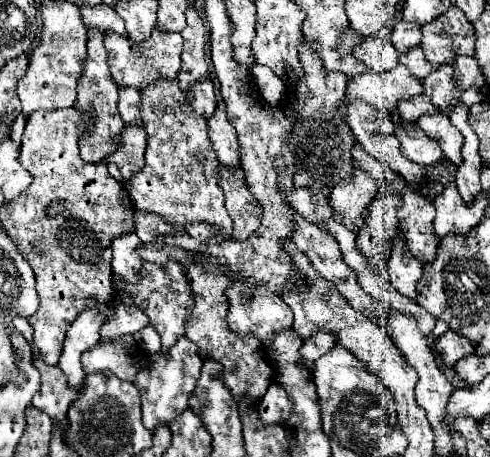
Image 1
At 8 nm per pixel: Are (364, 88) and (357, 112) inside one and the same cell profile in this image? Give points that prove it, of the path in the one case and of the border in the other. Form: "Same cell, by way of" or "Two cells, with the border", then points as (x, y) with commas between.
Two cells, with the border (346, 121), (348, 120), (349, 104), (355, 103), (357, 100), (375, 107), (376, 111), (379, 111), (381, 114), (391, 116)

